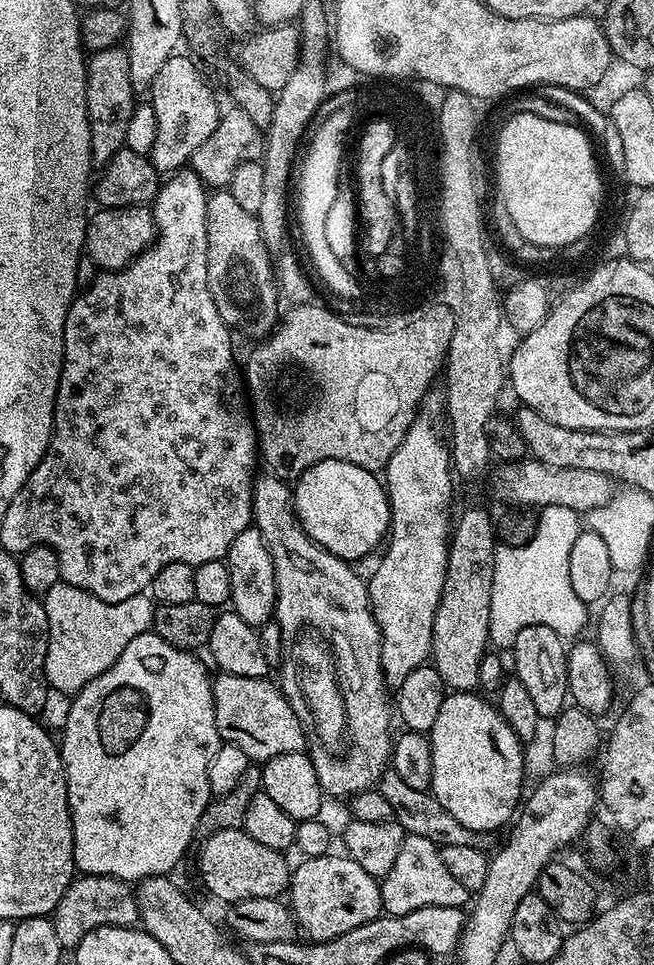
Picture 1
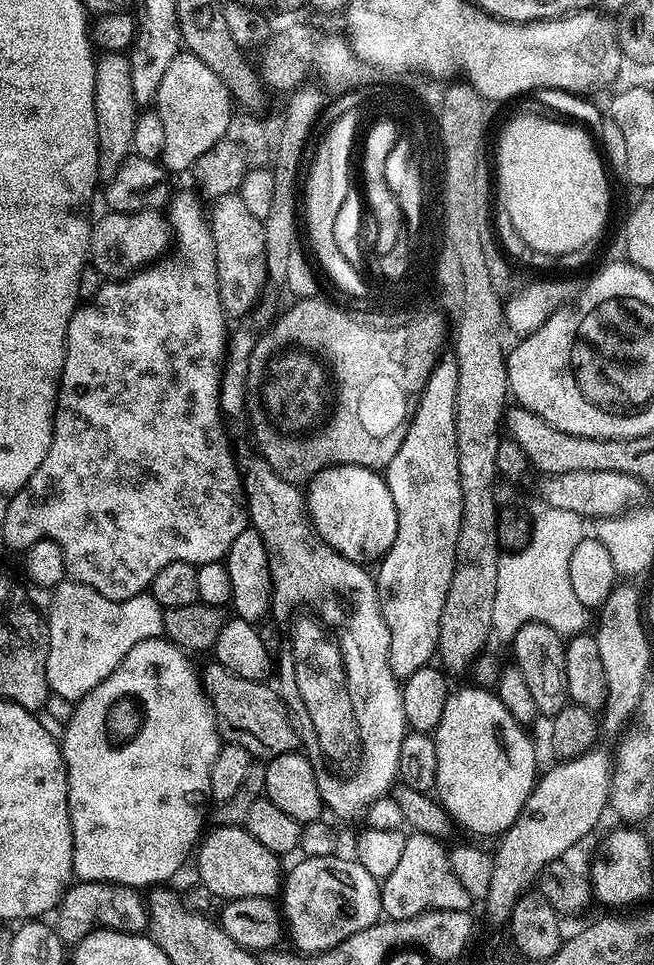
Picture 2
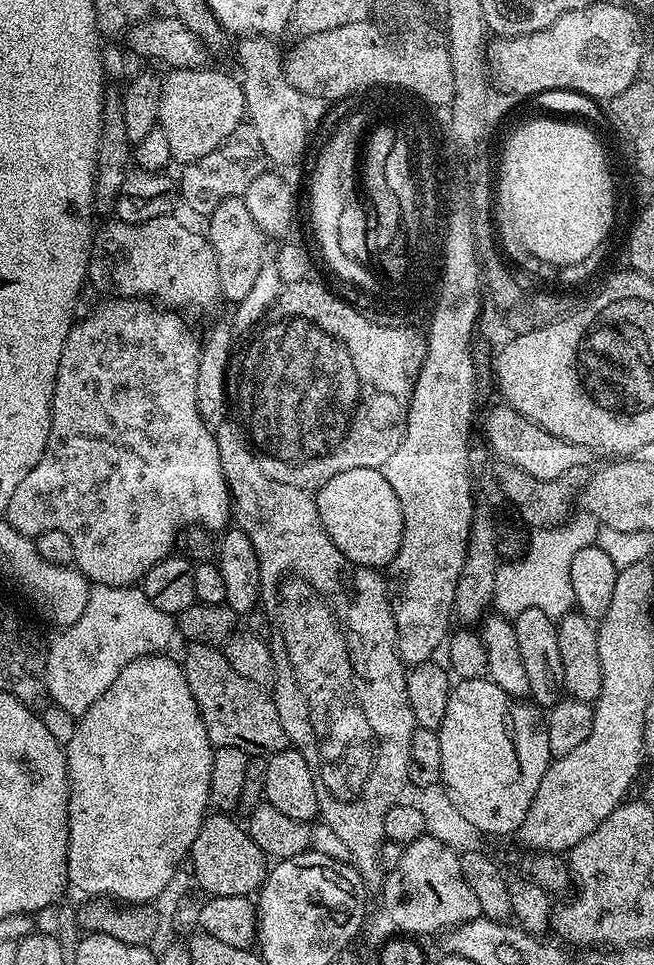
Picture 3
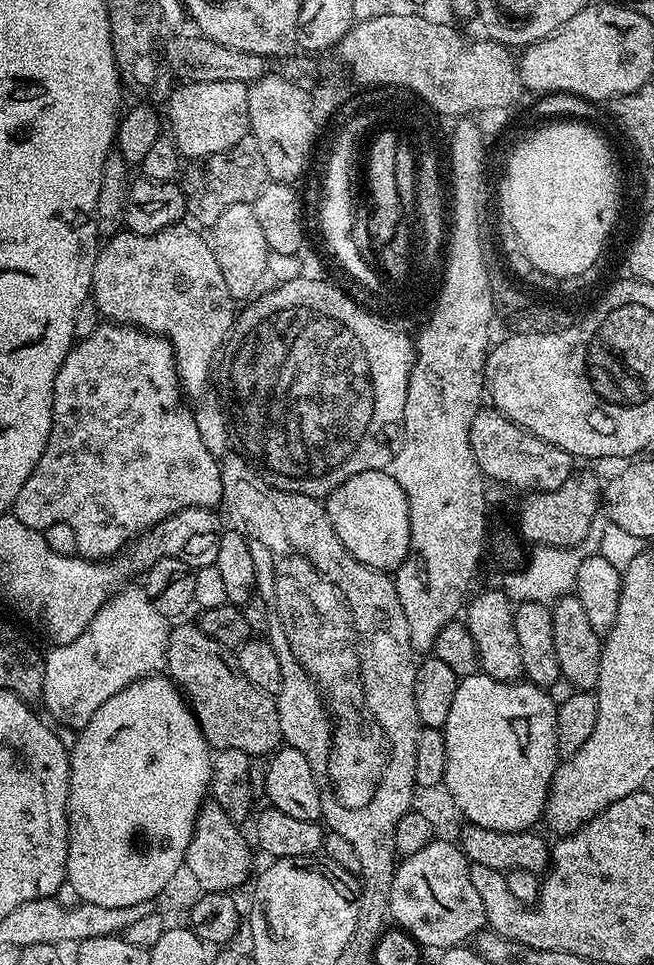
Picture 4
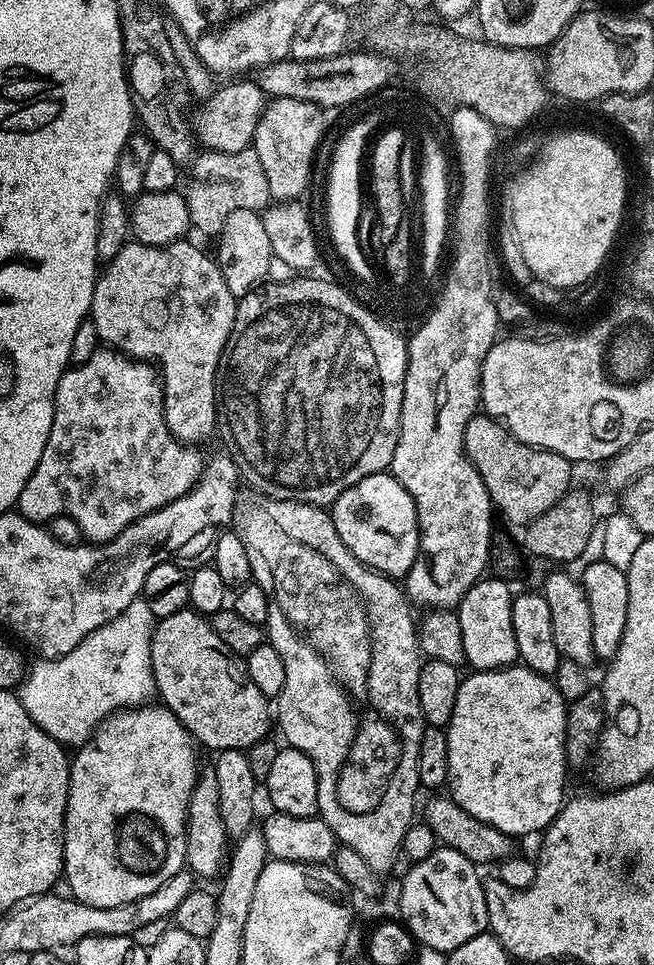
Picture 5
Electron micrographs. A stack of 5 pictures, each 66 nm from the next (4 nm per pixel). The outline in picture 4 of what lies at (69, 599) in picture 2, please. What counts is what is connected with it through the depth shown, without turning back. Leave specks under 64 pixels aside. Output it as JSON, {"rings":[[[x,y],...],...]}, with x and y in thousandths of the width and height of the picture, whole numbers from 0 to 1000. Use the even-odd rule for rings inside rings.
{"rings":[[[191,607],[183,610],[177,617],[171,618],[165,621],[164,624],[156,628],[156,632],[150,632],[150,636],[144,636],[144,640],[138,645],[138,649],[131,649],[131,653],[125,657],[119,657],[119,661],[113,661],[113,665],[107,665],[106,667],[87,667],[78,674],[80,677],[72,677],[67,680],[67,720],[64,722],[64,731],[67,730],[67,734],[75,738],[76,741],[81,742],[83,745],[87,746],[92,750],[99,750],[104,754],[112,754],[112,756],[121,756],[131,752],[131,748],[138,748],[138,744],[144,744],[144,736],[150,736],[150,732],[156,732],[156,727],[162,727],[162,723],[174,723],[174,719],[180,719],[187,716],[193,711],[199,711],[206,705],[214,705],[219,701],[231,701],[234,698],[243,697],[246,693],[252,691],[251,683],[254,682],[254,674],[257,673],[257,656],[260,654],[260,642],[258,639],[249,638],[248,636],[242,636],[242,632],[235,629],[235,624],[229,624],[229,620],[223,615],[220,615],[219,608],[208,607],[208,609],[202,609],[203,607]]]}

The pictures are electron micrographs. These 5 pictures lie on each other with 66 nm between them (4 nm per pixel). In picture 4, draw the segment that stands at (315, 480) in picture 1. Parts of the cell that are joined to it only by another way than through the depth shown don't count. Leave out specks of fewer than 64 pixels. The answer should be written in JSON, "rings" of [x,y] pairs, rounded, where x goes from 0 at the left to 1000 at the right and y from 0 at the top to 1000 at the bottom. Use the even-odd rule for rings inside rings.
{"rings":[[[598,488],[555,489],[529,495],[498,516],[500,533],[511,553],[523,558],[523,566],[567,589],[598,594],[610,589],[627,570],[627,528],[615,504],[599,494]]]}

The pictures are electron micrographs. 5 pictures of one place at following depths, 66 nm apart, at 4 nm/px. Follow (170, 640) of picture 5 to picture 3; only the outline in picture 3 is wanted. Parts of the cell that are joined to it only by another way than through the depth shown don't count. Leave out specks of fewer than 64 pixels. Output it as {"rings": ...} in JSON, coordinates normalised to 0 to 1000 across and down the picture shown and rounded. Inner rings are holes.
{"rings":[[[287,667],[283,673],[278,683],[281,702],[326,773],[358,773],[385,783],[430,779],[433,775],[442,774],[437,756],[431,756],[431,748],[425,748],[425,736],[414,720],[402,712],[379,706],[355,693],[335,670]]]}

